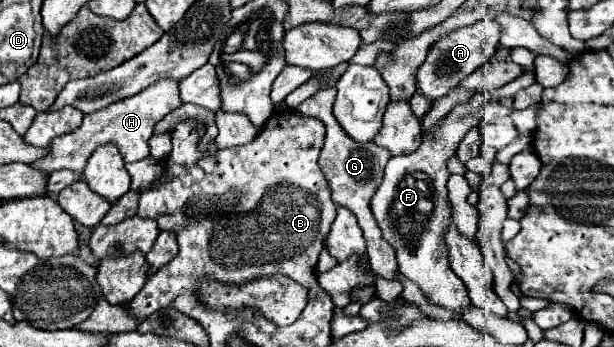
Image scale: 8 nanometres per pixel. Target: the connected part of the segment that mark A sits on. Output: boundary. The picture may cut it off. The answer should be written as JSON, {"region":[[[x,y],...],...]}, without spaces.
{"region":[[[483,19],[483,21],[473,23],[469,27],[459,27],[453,33],[441,37],[429,49],[427,59],[423,61],[423,65],[415,73],[417,91],[421,91],[431,101],[447,95],[447,91],[451,87],[457,87],[459,81],[463,81],[477,67],[481,67],[481,63],[489,61],[495,55],[497,45],[499,45],[499,37],[501,37],[501,25],[497,21],[491,21],[491,19]]]}

